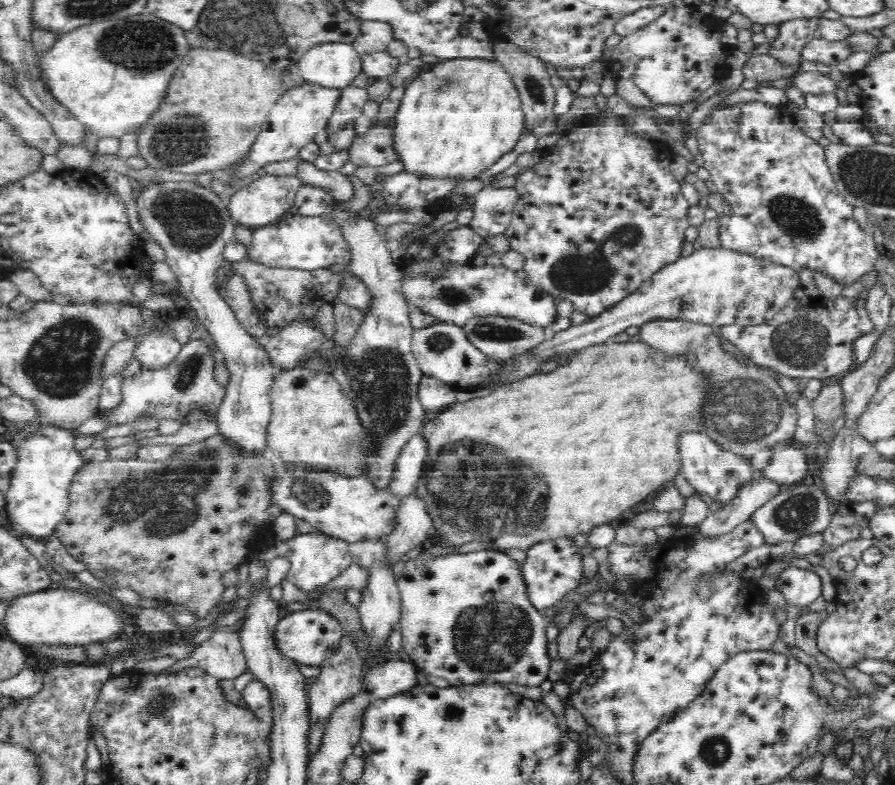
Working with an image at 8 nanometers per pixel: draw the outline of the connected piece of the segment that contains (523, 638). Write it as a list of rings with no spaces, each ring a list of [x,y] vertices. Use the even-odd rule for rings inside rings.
[[[480,550],[468,554],[452,554],[433,557],[427,551],[420,553],[417,558],[406,562],[400,578],[395,582],[401,603],[400,634],[402,634],[403,650],[408,658],[425,674],[432,678],[445,678],[451,686],[480,685],[481,683],[499,682],[500,684],[518,684],[524,688],[538,688],[542,682],[549,678],[551,659],[548,655],[548,635],[546,627],[550,624],[544,612],[536,609],[531,602],[530,595],[522,573],[522,564],[513,560],[507,554],[498,554],[492,550]]]

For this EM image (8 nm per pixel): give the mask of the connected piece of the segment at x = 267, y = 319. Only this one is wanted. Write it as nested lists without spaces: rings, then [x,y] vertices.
[[[242,260],[228,264],[228,274],[242,277],[250,304],[258,318],[265,324],[264,340],[280,336],[292,324],[308,324],[318,312],[338,299],[340,288],[345,282],[342,270],[320,268],[318,270],[296,270],[294,268],[268,268],[263,264]]]

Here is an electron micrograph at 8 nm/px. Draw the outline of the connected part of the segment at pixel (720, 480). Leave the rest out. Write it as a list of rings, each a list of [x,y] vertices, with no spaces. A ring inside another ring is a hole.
[[[684,429],[678,434],[678,448],[681,461],[681,473],[686,481],[700,493],[727,503],[738,494],[738,488],[742,488],[742,483],[748,482],[754,470],[750,463],[742,461],[742,458],[734,457],[728,450],[722,450],[702,430]]]

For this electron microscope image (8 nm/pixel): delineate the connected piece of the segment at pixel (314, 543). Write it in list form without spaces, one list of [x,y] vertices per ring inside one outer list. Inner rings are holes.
[[[316,532],[314,535],[297,535],[294,539],[284,542],[275,541],[272,547],[266,548],[264,552],[255,553],[254,556],[259,560],[268,562],[271,558],[288,555],[290,557],[291,567],[286,580],[290,584],[294,584],[305,596],[312,594],[312,592],[320,592],[330,582],[334,582],[344,570],[348,570],[352,566],[352,561],[349,557],[350,554],[348,554],[348,547],[346,543],[334,541]]]

